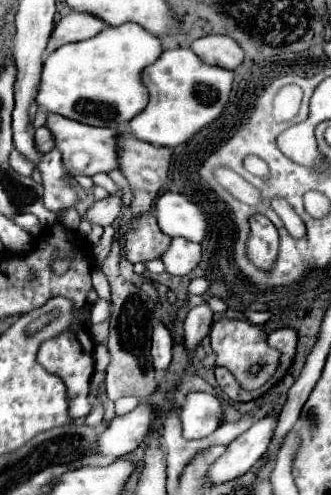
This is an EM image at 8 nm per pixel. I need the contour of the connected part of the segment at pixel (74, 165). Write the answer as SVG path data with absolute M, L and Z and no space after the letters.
M47 112L45 128L53 134L55 148L63 154L63 168L67 170L69 176L77 176L77 174L93 176L97 172L109 172L117 168L117 148L115 148L117 132L115 130L85 126L81 122L73 122L69 118L63 118L51 112Z

